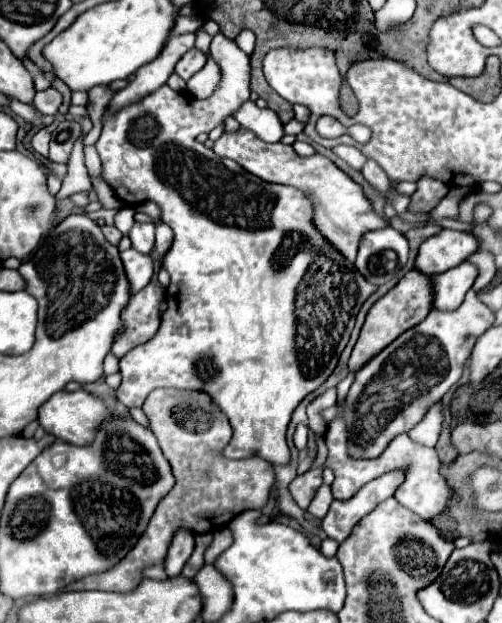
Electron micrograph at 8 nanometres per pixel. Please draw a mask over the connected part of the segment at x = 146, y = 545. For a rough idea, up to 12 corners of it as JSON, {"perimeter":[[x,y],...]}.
{"perimeter":[[159,388],[143,412],[175,486],[119,566],[67,590],[131,592],[177,530],[223,530],[275,486],[261,458],[221,454],[207,394]]}

